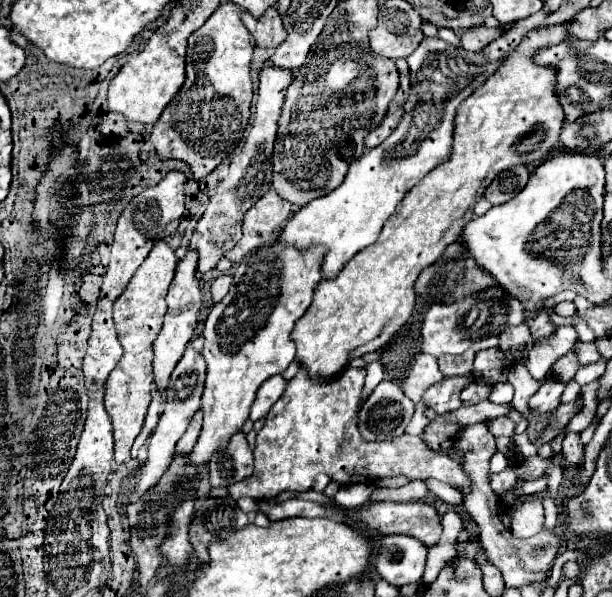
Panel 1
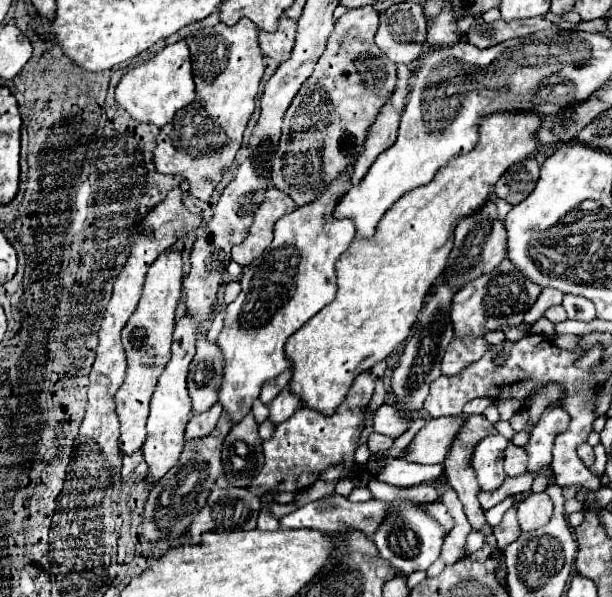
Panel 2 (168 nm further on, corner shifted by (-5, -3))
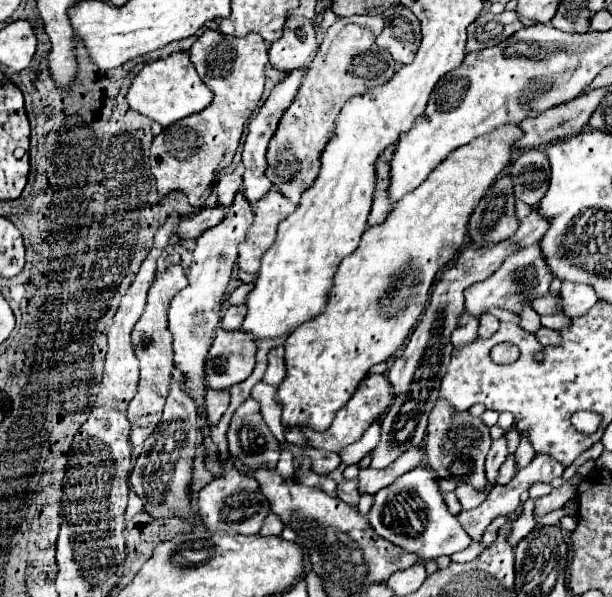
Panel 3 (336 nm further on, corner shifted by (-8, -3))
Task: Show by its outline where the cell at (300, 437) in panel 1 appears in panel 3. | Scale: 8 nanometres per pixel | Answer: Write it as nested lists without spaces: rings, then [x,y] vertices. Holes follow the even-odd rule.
[[[367,375],[367,381],[363,381],[359,385],[359,389],[355,391],[355,395],[349,399],[349,403],[337,413],[333,425],[319,433],[319,431],[313,431],[311,427],[301,427],[303,435],[305,435],[305,441],[315,447],[315,449],[325,449],[325,451],[333,451],[333,453],[339,453],[341,449],[345,449],[349,443],[353,441],[359,441],[359,437],[367,431],[367,427],[391,405],[391,399],[393,399],[393,391],[391,391],[391,385],[389,381],[385,381],[383,375]]]

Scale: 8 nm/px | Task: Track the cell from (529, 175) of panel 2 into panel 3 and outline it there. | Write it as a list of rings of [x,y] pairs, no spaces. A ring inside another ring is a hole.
[[[539,149],[525,151],[509,167],[509,177],[513,181],[515,199],[525,201],[535,207],[547,191],[549,185],[549,159]]]

